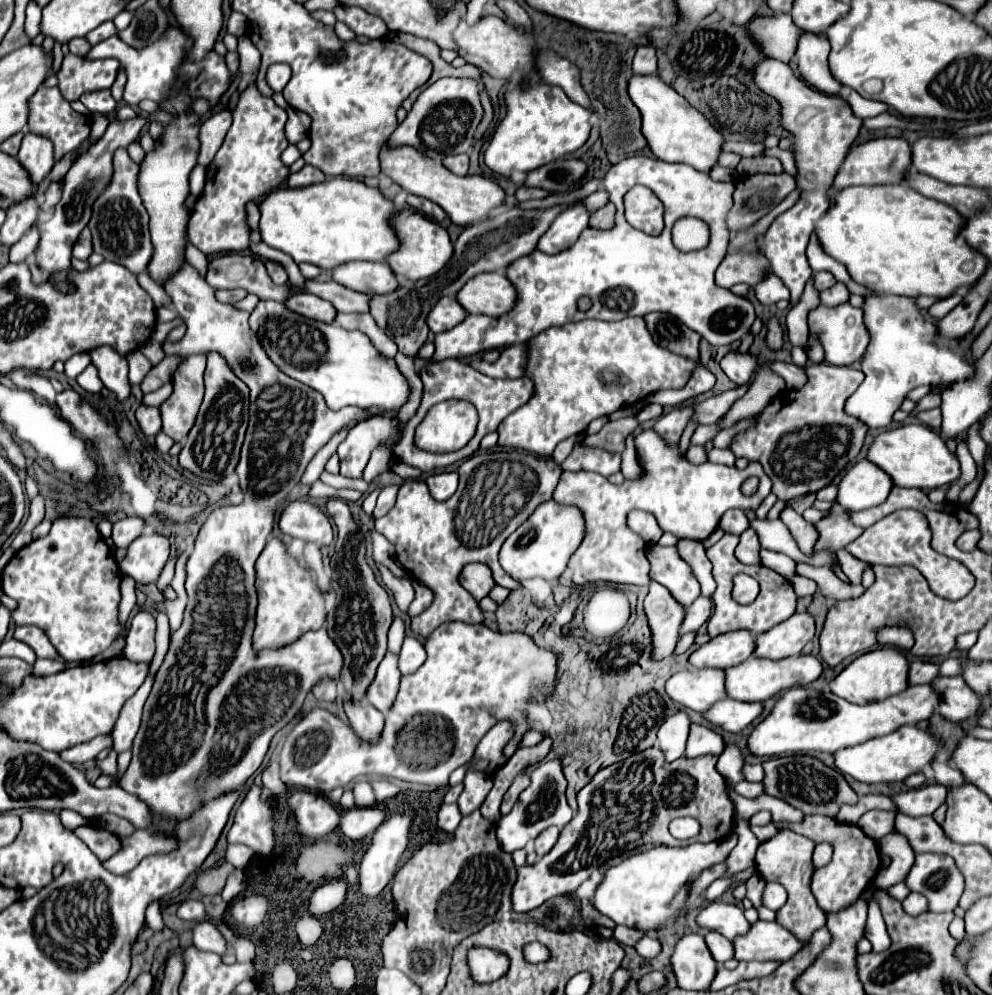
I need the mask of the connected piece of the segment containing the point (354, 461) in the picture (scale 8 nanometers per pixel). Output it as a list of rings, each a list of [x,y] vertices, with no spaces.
[[[376,415],[370,421],[353,427],[346,439],[338,445],[340,475],[362,477],[372,449],[394,431],[396,431],[396,419],[388,419],[382,415]]]

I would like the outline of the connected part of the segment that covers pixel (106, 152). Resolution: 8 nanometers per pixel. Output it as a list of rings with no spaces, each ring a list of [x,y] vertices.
[[[128,119],[128,121],[112,121],[106,129],[106,133],[84,153],[78,157],[78,161],[72,165],[72,169],[66,173],[64,177],[64,191],[62,191],[62,199],[56,205],[54,215],[48,221],[40,223],[42,229],[42,239],[40,245],[34,253],[34,257],[30,259],[30,263],[36,263],[46,277],[56,275],[56,281],[60,283],[60,289],[68,289],[64,285],[64,275],[70,269],[70,249],[76,241],[76,237],[80,235],[80,231],[88,225],[90,215],[92,215],[92,205],[94,201],[100,197],[100,193],[110,185],[112,175],[114,175],[114,151],[116,149],[126,149],[130,143],[138,141],[140,131],[142,131],[144,121],[142,119]]]

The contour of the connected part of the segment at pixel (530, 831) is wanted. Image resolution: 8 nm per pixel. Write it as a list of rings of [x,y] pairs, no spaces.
[[[560,757],[550,759],[540,763],[532,773],[530,773],[530,787],[526,787],[520,793],[520,799],[516,801],[514,809],[508,815],[502,815],[498,821],[498,837],[500,837],[500,845],[504,845],[506,851],[516,851],[526,847],[528,841],[532,841],[534,837],[538,837],[540,831],[544,831],[546,827],[564,827],[570,819],[572,819],[572,809],[566,803],[566,787],[568,781],[564,777],[564,767]]]

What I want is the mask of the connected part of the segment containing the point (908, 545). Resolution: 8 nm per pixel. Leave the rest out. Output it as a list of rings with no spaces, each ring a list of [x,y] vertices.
[[[900,509],[894,511],[892,515],[880,519],[878,523],[870,525],[862,537],[858,537],[852,545],[848,545],[848,551],[862,559],[868,561],[872,565],[914,565],[930,583],[930,589],[946,599],[960,599],[964,597],[972,587],[974,587],[974,577],[972,573],[960,565],[960,561],[956,563],[948,563],[948,559],[940,553],[936,553],[930,547],[930,527],[928,527],[928,519],[924,513],[914,511],[914,509]]]

